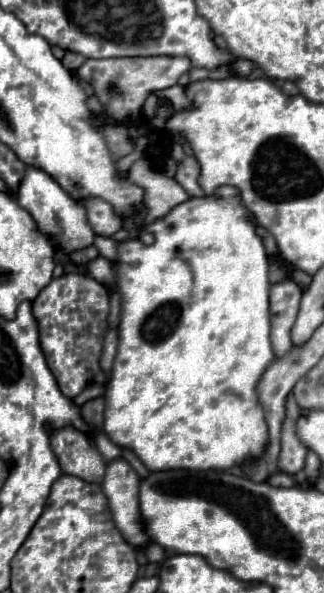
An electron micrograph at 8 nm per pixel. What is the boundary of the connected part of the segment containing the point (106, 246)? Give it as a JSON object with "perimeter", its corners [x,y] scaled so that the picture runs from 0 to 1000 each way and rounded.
{"perimeter":[[[296,396],[287,411],[299,415],[309,428],[327,437],[333,437],[340,442],[364,440],[358,406],[336,400]]]}

